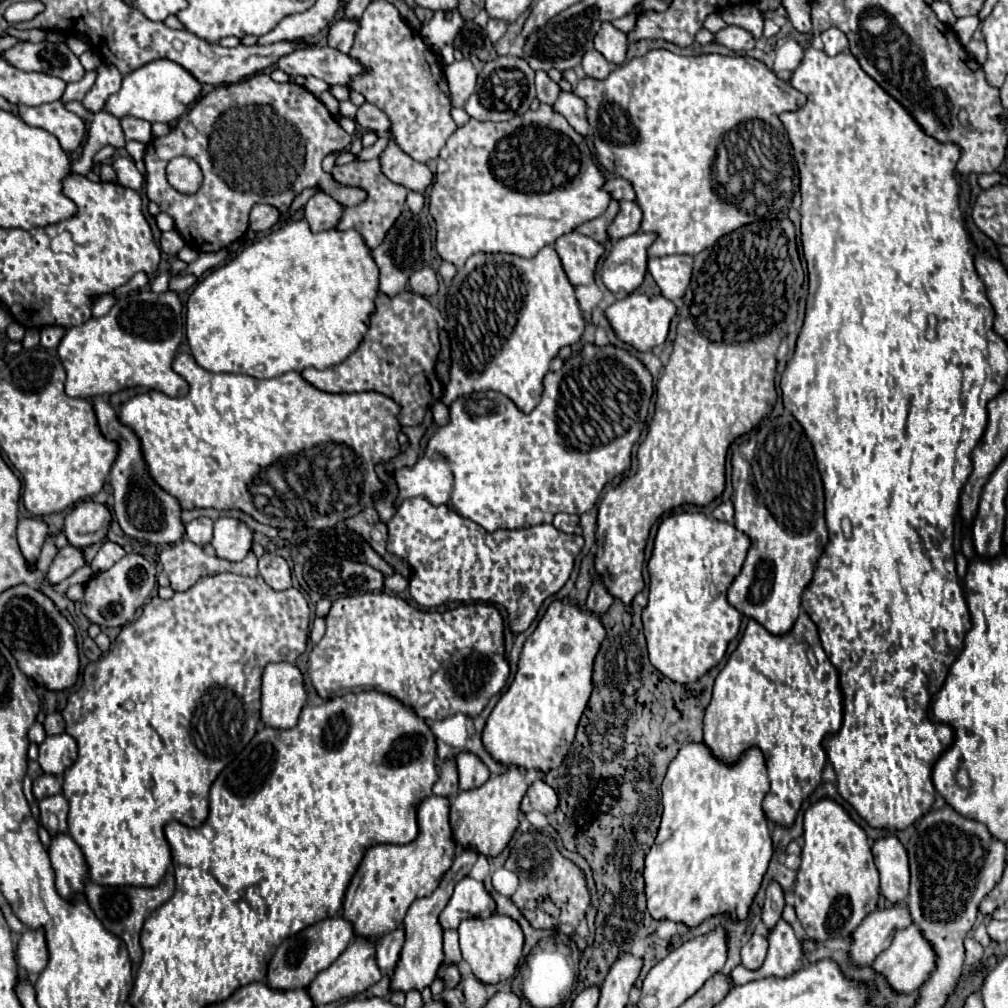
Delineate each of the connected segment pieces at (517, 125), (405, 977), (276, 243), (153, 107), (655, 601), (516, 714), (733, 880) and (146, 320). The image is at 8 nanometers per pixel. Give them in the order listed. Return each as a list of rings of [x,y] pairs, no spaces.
[[[540,104],[536,112],[528,110],[508,122],[470,120],[448,138],[438,156],[436,180],[428,206],[436,222],[436,252],[456,268],[462,268],[476,252],[504,252],[532,258],[544,246],[554,244],[562,234],[604,214],[610,204],[610,194],[602,190],[602,184],[604,176],[586,140],[548,104]]]
[[[464,848],[456,854],[454,858],[454,864],[450,866],[450,870],[442,876],[438,888],[430,894],[430,896],[424,896],[420,900],[414,900],[414,904],[408,908],[408,914],[404,918],[404,928],[406,928],[406,944],[402,948],[402,954],[400,954],[400,962],[398,966],[394,968],[394,976],[392,976],[392,990],[422,990],[426,986],[432,984],[432,980],[436,978],[438,974],[438,968],[444,960],[444,952],[442,952],[442,928],[440,928],[440,922],[438,922],[438,916],[440,912],[446,908],[450,896],[452,896],[452,890],[454,886],[458,884],[458,880],[462,880],[464,876],[468,876],[468,872],[472,870],[474,862],[478,860],[478,852],[474,848]]]
[[[294,220],[278,230],[272,230],[258,242],[250,244],[248,248],[244,248],[244,252],[240,256],[236,256],[228,264],[220,266],[218,270],[212,270],[202,282],[196,284],[196,288],[190,294],[188,304],[186,304],[188,346],[190,346],[190,352],[192,352],[194,360],[198,362],[198,366],[202,366],[204,370],[210,370],[210,372],[238,372],[238,374],[248,374],[248,376],[254,376],[261,380],[282,376],[290,370],[302,372],[304,368],[310,368],[310,366],[324,370],[324,368],[340,364],[344,358],[348,358],[358,348],[360,340],[364,338],[364,332],[368,330],[368,320],[370,320],[370,314],[374,312],[376,294],[378,294],[378,268],[376,268],[376,262],[372,260],[370,250],[366,248],[362,236],[356,230],[346,230],[346,232],[324,230],[324,232],[312,234],[306,220]]]
[[[154,60],[122,80],[122,88],[106,100],[104,110],[116,118],[134,116],[148,122],[174,122],[200,96],[200,82],[172,60]]]
[[[704,512],[670,514],[658,526],[654,550],[648,560],[650,594],[648,604],[642,610],[642,624],[648,642],[650,662],[670,680],[680,684],[696,682],[724,658],[728,642],[736,638],[740,630],[740,612],[728,604],[726,590],[738,576],[748,548],[750,538],[744,532],[736,530],[728,522],[720,522],[712,516],[706,516]]]
[[[554,600],[542,620],[538,622],[536,630],[528,640],[524,642],[524,648],[520,652],[518,660],[518,670],[514,674],[512,684],[508,690],[500,696],[498,704],[490,712],[482,742],[486,750],[494,756],[504,766],[520,766],[520,768],[536,768],[542,772],[552,770],[554,766],[558,768],[574,740],[578,720],[588,704],[590,692],[592,692],[592,664],[596,658],[596,652],[600,648],[600,642],[604,640],[606,630],[602,626],[600,616],[578,608],[574,602],[560,602]]]
[[[688,742],[680,748],[680,752],[676,754],[676,758],[670,762],[668,772],[664,776],[662,782],[662,820],[660,820],[660,828],[658,828],[658,836],[656,842],[652,844],[648,856],[646,856],[646,868],[644,868],[644,880],[646,880],[646,900],[648,900],[648,912],[652,914],[654,920],[674,920],[674,922],[684,922],[686,926],[694,928],[698,926],[702,920],[714,916],[714,914],[722,914],[722,912],[730,912],[736,920],[746,918],[748,908],[760,888],[762,876],[768,870],[768,862],[772,858],[772,836],[768,830],[768,818],[762,810],[762,800],[768,792],[768,772],[766,772],[766,760],[764,754],[758,748],[748,748],[740,760],[736,764],[724,764],[720,762],[716,756],[712,756],[710,748],[704,742]]]
[[[152,290],[130,292],[128,296],[120,296],[112,310],[102,318],[90,318],[82,326],[68,328],[64,338],[58,344],[58,358],[66,370],[66,394],[78,398],[114,394],[118,390],[130,386],[144,386],[150,390],[164,392],[166,396],[184,396],[188,392],[188,382],[172,370],[172,360],[176,348],[182,340],[182,304],[178,294],[162,292],[154,294]]]

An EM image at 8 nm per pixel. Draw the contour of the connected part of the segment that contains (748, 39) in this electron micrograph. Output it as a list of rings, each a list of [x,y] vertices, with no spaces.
[[[726,26],[720,32],[714,34],[716,42],[734,50],[734,52],[748,52],[754,48],[756,40],[750,32],[746,32],[744,28],[736,28],[736,26]]]

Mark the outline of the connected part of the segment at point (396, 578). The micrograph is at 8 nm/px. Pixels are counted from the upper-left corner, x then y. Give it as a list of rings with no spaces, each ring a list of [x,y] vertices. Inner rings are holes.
[[[392,574],[392,576],[384,578],[384,588],[388,588],[388,590],[392,590],[392,592],[398,594],[398,592],[402,592],[402,590],[408,588],[408,580],[404,576],[400,576],[400,574]]]

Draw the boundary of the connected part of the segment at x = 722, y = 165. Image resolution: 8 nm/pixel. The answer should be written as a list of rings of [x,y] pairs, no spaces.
[[[650,50],[640,58],[632,58],[628,64],[616,68],[610,72],[608,78],[596,80],[596,78],[582,78],[574,90],[576,96],[580,96],[586,102],[586,116],[592,130],[592,142],[596,150],[598,164],[628,180],[636,192],[636,204],[640,206],[644,218],[640,224],[642,232],[654,232],[658,238],[648,248],[648,256],[668,256],[668,254],[688,254],[696,256],[704,248],[710,248],[716,244],[716,240],[740,226],[746,226],[756,220],[774,220],[774,218],[786,218],[790,208],[800,208],[800,178],[798,168],[792,158],[792,144],[788,140],[786,128],[780,122],[780,114],[786,110],[798,110],[806,104],[806,96],[798,90],[794,90],[788,82],[776,78],[776,74],[766,68],[760,60],[748,58],[748,56],[722,56],[722,54],[700,54],[700,56],[678,56],[670,50]]]

